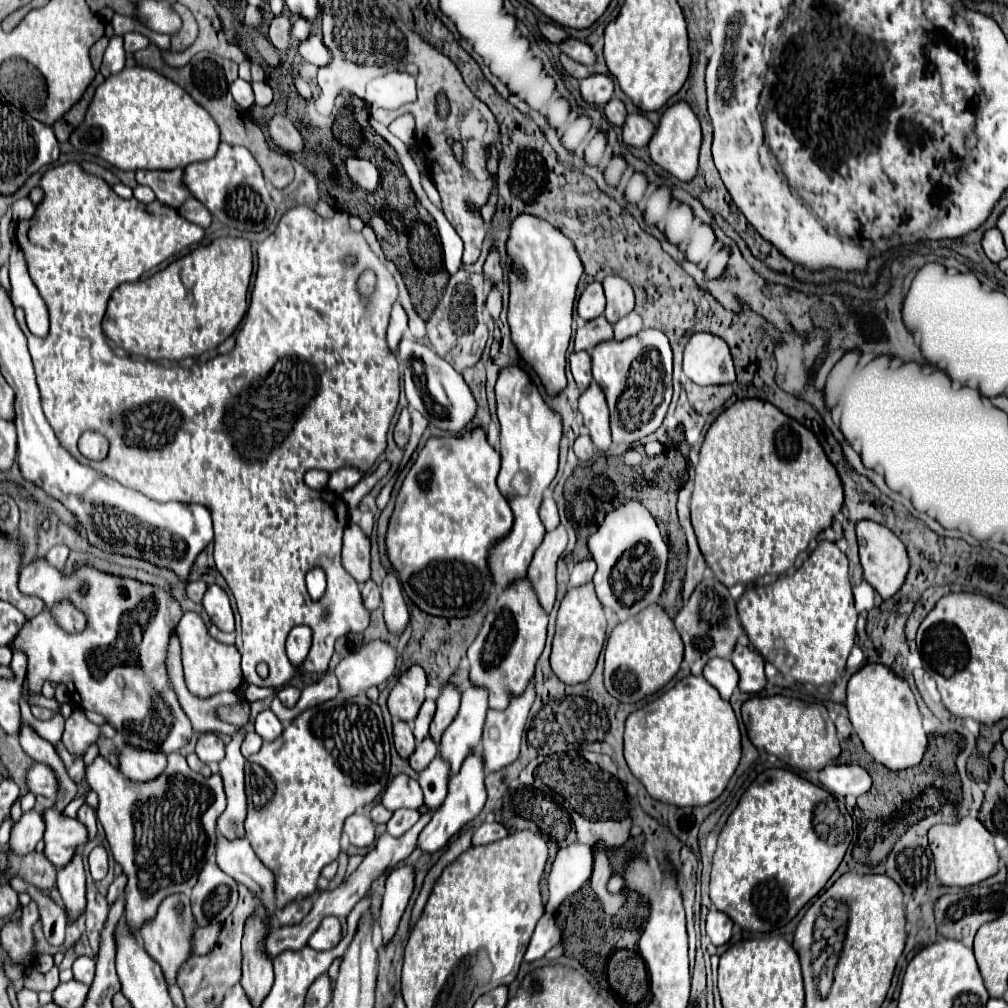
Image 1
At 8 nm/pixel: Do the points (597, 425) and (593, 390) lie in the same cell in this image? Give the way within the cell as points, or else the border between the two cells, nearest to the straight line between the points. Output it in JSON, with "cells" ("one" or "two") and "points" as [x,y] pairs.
{"cells":"one","points":[[597,422],[590,411]]}

